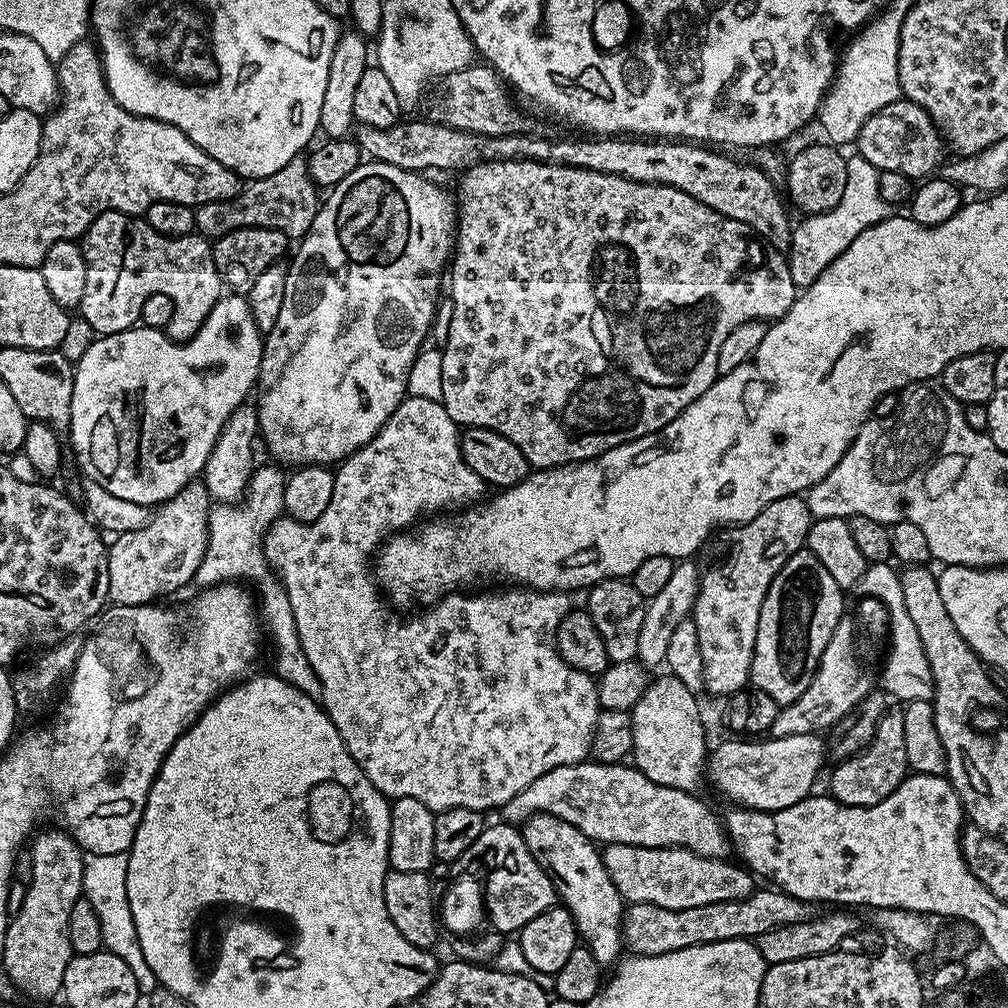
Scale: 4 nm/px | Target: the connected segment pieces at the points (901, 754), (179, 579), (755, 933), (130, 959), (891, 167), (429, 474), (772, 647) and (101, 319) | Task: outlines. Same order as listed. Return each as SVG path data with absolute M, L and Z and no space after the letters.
M900 706L889 707L880 726L876 729L876 737L871 744L847 760L841 760L832 772L832 789L830 795L839 804L849 804L852 808L869 808L887 798L904 777L909 775L910 769L906 762L906 733L904 710Z
M201 481L187 484L174 498L154 511L150 523L140 530L119 533L108 548L109 601L113 605L153 603L162 594L172 594L195 579L208 549L209 514L212 499Z
M775 886L757 887L742 900L710 902L710 906L694 906L686 910L666 910L653 904L628 904L624 913L624 943L629 949L633 948L631 951L637 956L657 956L710 942L755 941L756 937L766 934L766 930L778 930L778 926L811 920L814 915L812 908L811 903L794 898Z
M124 852L118 854L89 855L84 861L83 899L94 906L98 920L102 922L104 948L113 952L134 974L134 982L138 982L141 993L154 991L158 981L154 970L146 966L146 958L142 954L142 942L138 942L138 930L134 926L134 914L130 914L130 898L126 898L126 870L128 857Z
M903 98L890 102L890 106L882 106L878 114L866 118L854 148L879 172L906 174L913 182L931 177L946 160L944 138L935 122L929 118L926 110L922 110L922 106Z
M408 396L394 410L394 414L390 414L380 433L335 469L334 494L330 498L330 506L326 506L326 514L322 514L322 518L312 524L299 524L291 518L275 520L264 534L264 557L290 598L290 610L294 614L302 650L306 650L306 658L310 658L310 666L320 683L319 697L322 699L324 713L330 718L330 722L334 722L346 750L350 750L366 778L370 778L370 782L383 796L418 798L435 813L444 812L447 808L473 808L487 813L488 808L503 809L504 804L510 802L514 794L530 786L534 778L542 778L542 774L558 766L587 761L596 719L600 717L602 709L596 689L597 681L585 672L574 670L569 664L562 662L556 649L558 622L562 622L565 614L574 608L571 600L573 597L569 593L537 592L523 586L508 586L505 587L508 588L505 592L480 592L477 596L468 596L472 594L457 590L425 607L421 616L403 620L398 613L391 612L396 610L386 603L377 581L370 575L370 561L387 537L433 514L443 513L440 512L443 508L460 510L465 506L475 505L483 497L480 495L486 491L485 482L478 478L478 474L474 474L474 470L470 470L470 466L466 466L460 449L460 434L461 429L450 418L450 414L446 414L443 404L427 398Z
M807 550L794 553L778 570L774 582L770 582L770 590L762 602L762 610L758 614L758 638L754 642L754 658L752 659L752 674L750 684L757 693L774 698L777 706L783 706L802 698L806 686L816 673L820 665L822 650L826 650L826 642L834 634L838 622L846 614L844 608L845 589L834 582L833 576L814 558L814 554Z
M104 212L82 237L86 262L86 294L82 294L79 315L100 336L124 332L139 321L142 302L150 294L166 294L174 301L176 320L186 324L181 341L190 340L204 325L204 319L220 300L222 285L214 266L212 244L199 234L163 236L140 216Z

